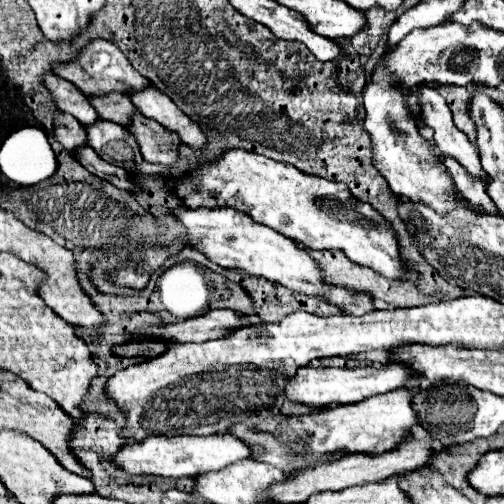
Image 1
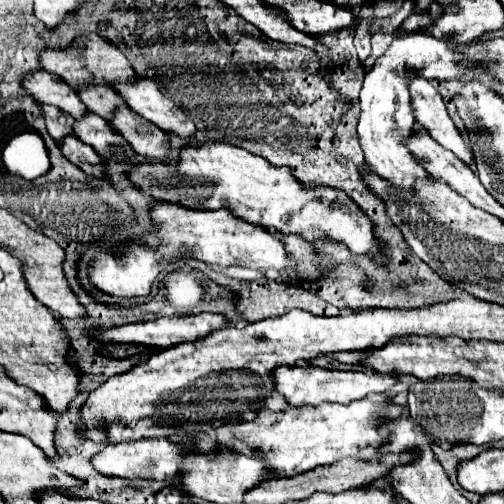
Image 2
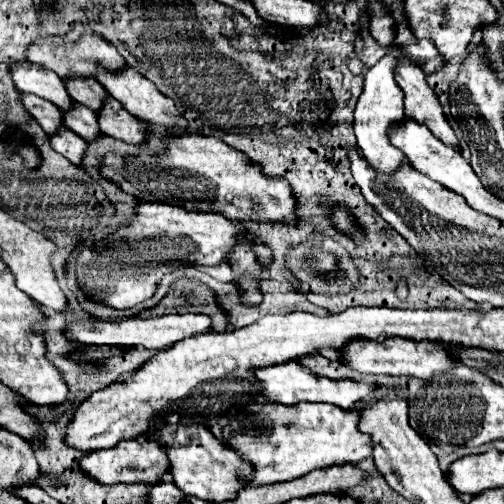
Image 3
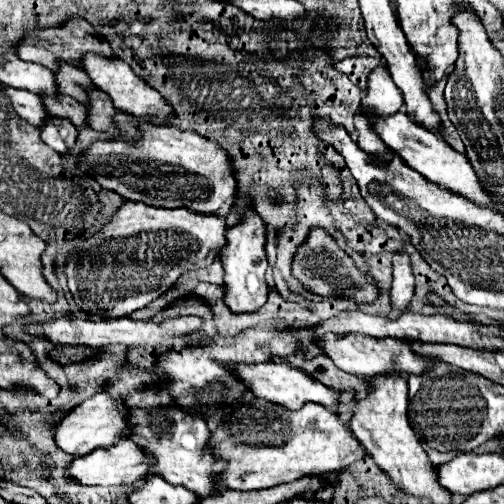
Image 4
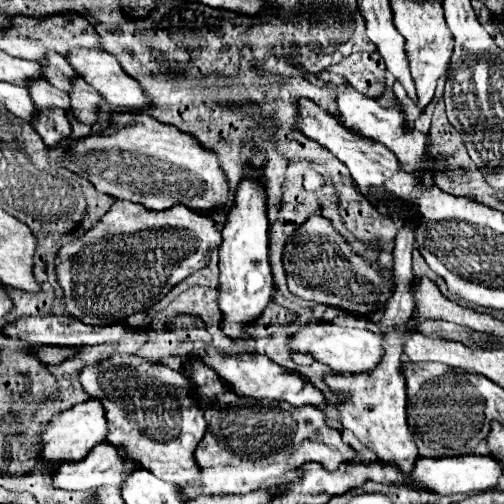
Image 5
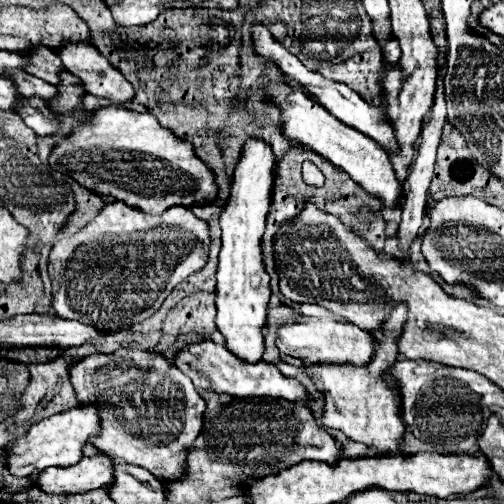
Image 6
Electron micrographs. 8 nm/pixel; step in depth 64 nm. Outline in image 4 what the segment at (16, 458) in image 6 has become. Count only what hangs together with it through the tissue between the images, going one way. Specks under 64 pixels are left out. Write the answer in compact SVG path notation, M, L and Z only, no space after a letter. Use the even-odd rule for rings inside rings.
M98 392L66 414L66 418L58 424L56 444L68 454L86 456L96 448L108 448L116 444L118 438L124 438L128 434L128 428L130 428L130 408L126 406L126 396L110 398L110 392Z

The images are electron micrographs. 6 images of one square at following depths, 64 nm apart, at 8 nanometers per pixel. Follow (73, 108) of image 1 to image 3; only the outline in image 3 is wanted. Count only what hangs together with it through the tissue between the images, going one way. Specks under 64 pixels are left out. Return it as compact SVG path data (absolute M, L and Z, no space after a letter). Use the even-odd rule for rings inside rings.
M32 62L14 64L12 78L20 92L50 100L64 112L74 108L74 100L68 96L66 82L60 80L56 72L48 72L46 68L40 68L40 64L32 64Z

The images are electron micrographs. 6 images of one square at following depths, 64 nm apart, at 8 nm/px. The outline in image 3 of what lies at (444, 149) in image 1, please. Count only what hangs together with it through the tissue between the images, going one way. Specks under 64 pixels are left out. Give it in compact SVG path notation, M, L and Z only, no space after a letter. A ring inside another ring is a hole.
M404 64L404 68L396 72L396 80L400 80L400 88L404 88L406 94L406 116L418 124L424 124L444 144L460 150L456 132L450 126L436 92L428 86L424 72L420 72L416 64Z

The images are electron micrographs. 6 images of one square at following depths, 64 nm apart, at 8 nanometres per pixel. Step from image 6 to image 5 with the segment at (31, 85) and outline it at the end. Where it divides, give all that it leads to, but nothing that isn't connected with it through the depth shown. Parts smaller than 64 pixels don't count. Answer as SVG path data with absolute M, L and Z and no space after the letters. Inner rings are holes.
M40 80L40 84L32 84L32 100L36 106L40 108L48 108L48 106L54 106L54 108L62 108L66 112L68 106L70 106L70 96L66 92L60 92L58 88L52 88L46 80Z

